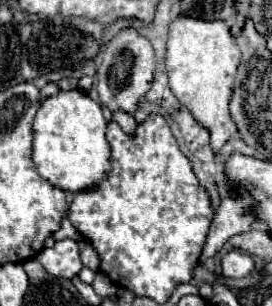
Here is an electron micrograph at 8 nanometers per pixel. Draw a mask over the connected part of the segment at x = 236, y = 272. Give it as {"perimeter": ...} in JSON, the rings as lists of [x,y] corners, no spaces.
{"perimeter":[[[229,251],[221,259],[221,273],[223,277],[245,277],[255,269],[251,257],[247,253],[239,251]]]}

